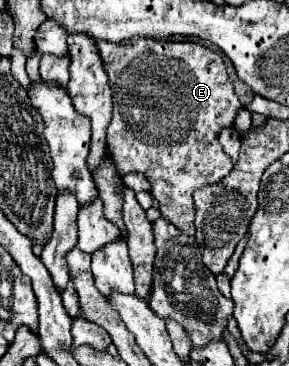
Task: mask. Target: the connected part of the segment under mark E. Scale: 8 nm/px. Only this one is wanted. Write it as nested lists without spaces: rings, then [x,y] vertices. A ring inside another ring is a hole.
[[[130,38],[120,44],[98,42],[100,56],[104,58],[104,70],[110,78],[114,112],[108,126],[108,150],[120,174],[142,172],[152,184],[152,196],[160,202],[162,218],[170,220],[178,230],[194,234],[194,200],[192,194],[206,184],[218,184],[233,169],[224,154],[218,134],[222,128],[234,126],[240,100],[234,94],[234,86],[228,80],[224,60],[218,52],[192,40],[150,40]],[[132,64],[132,72],[124,72]]]

